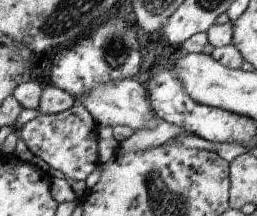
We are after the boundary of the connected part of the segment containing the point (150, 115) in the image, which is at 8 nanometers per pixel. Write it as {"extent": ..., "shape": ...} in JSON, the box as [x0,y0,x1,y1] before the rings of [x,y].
{"extent":[79,79,158,131],"shape":[[[126,79],[120,82],[106,82],[106,84],[96,84],[96,88],[88,90],[82,94],[79,101],[96,120],[99,127],[116,127],[119,125],[130,126],[134,131],[153,130],[158,126],[155,110],[152,109],[146,90],[136,80]]]}

